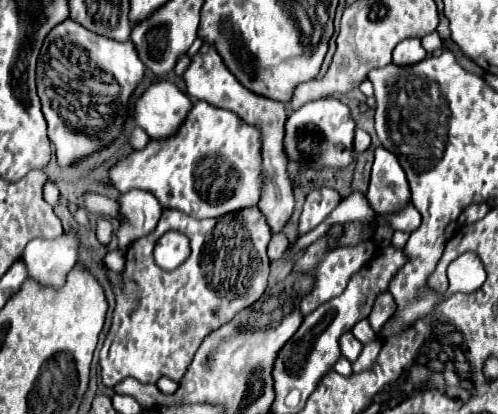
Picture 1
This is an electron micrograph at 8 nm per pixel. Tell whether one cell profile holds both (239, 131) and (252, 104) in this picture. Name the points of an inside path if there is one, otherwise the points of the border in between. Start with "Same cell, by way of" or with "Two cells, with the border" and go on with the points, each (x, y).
Two cells, with the border (193, 102), (206, 102), (214, 105), (214, 107), (233, 111), (246, 123), (255, 125), (255, 128), (261, 131), (261, 156), (265, 181), (257, 207)

